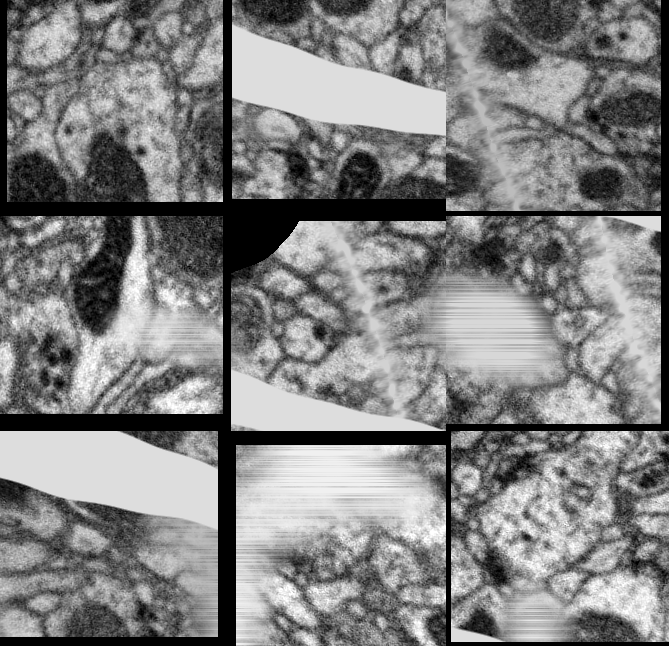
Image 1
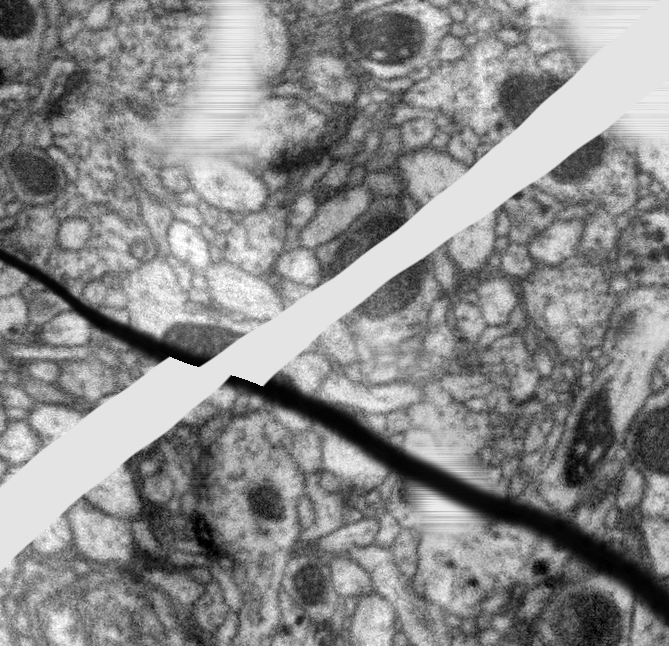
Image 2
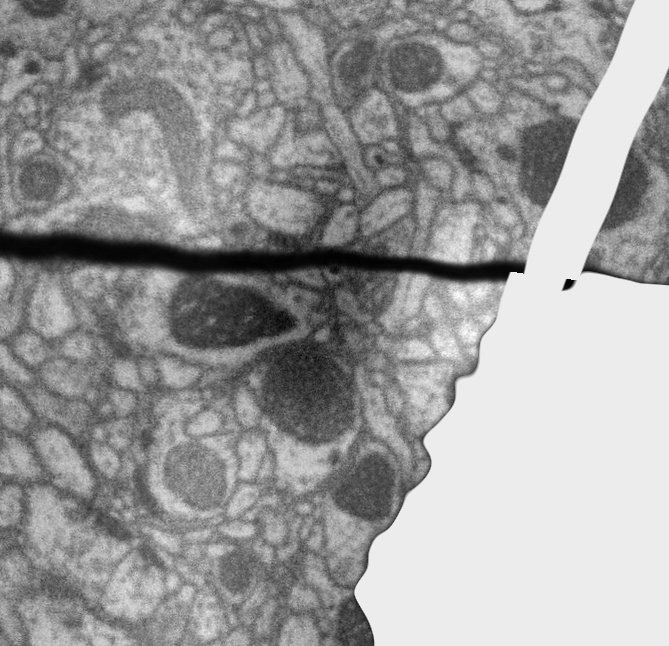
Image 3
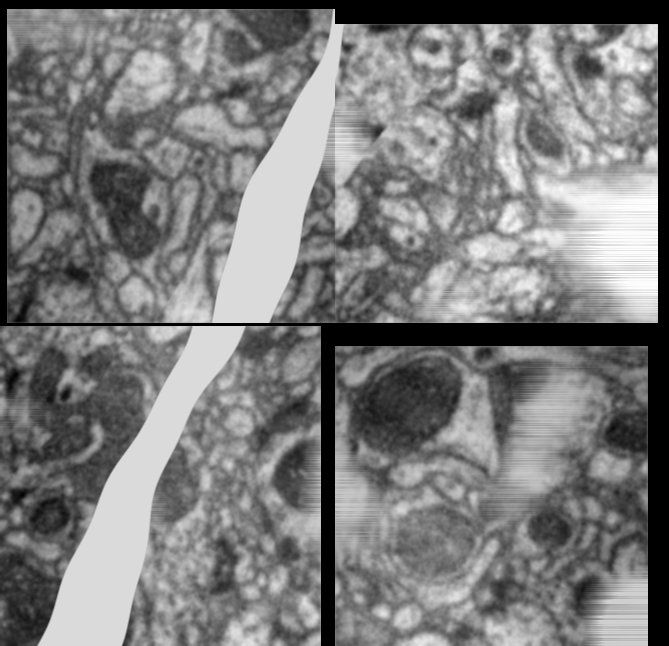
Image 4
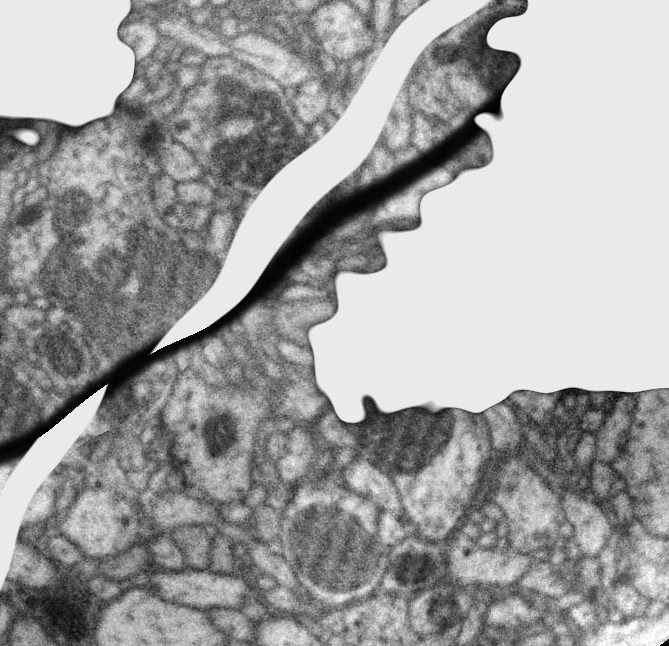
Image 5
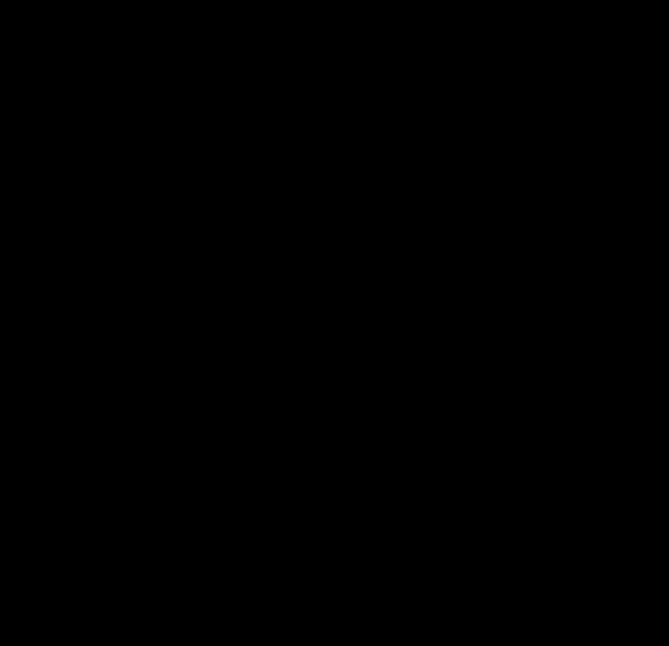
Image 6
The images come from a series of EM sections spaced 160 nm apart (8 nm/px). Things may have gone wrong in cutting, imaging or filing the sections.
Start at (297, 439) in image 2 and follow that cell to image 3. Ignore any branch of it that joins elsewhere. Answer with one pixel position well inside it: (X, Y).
(251, 447)

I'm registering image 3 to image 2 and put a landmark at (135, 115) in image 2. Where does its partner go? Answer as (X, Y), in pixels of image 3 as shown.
(153, 109)

